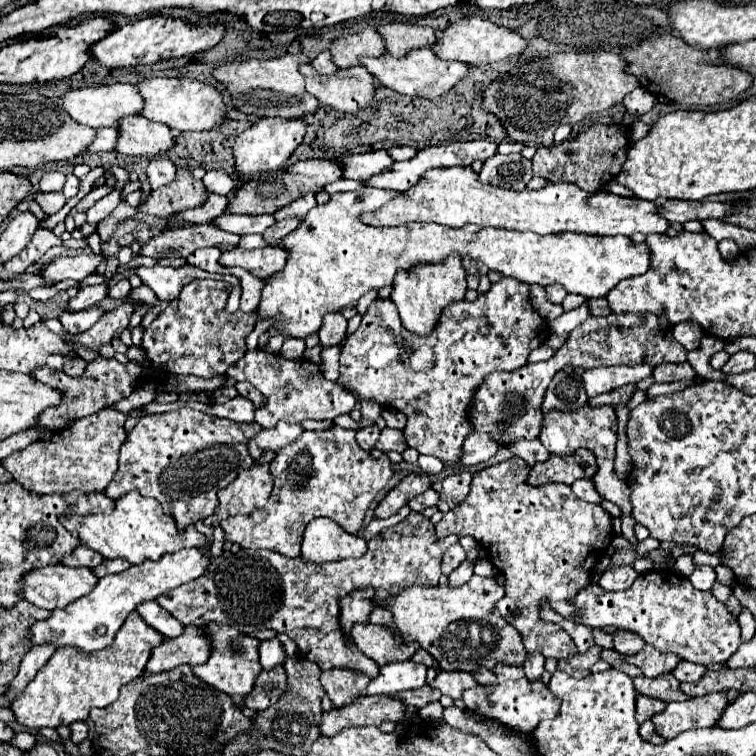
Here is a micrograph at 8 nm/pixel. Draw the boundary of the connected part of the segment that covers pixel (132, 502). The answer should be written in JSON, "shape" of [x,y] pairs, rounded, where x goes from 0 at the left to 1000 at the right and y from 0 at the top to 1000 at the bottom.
{"shape":[[[181,648],[152,661],[152,675],[144,683],[139,680],[120,680],[112,685],[81,683],[81,693],[94,704],[99,702],[102,690],[107,690],[102,701],[107,720],[131,730],[136,738],[165,738],[173,746],[187,746],[192,738],[210,741],[218,730],[234,730],[239,725],[253,725],[253,722],[258,722],[269,733],[276,730],[274,725],[276,714],[271,712],[271,706],[261,704],[255,693],[242,701],[234,698],[231,685],[221,683],[205,659],[192,659]]]}

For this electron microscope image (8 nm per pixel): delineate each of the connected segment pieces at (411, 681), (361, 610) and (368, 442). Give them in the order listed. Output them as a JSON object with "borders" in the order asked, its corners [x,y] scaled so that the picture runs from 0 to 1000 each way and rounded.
{"borders":[[[[544,873],[509,878],[501,886],[501,894],[493,897],[491,905],[485,907],[485,918],[488,921],[496,921],[496,918],[525,921],[533,913],[557,910],[562,905],[562,892],[565,892],[562,878],[549,878]]],[[[478,778],[475,783],[464,783],[464,788],[456,788],[451,794],[454,799],[454,836],[464,836],[470,823],[488,823],[488,812],[496,804],[493,802],[493,778]]],[[[485,563],[485,566],[478,566],[475,571],[472,571],[472,582],[475,582],[475,590],[480,593],[480,595],[493,595],[493,590],[496,590],[496,585],[501,582],[501,563]]]]}

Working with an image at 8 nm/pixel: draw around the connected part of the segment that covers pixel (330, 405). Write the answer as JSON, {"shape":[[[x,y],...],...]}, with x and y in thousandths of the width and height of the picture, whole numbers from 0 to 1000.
{"shape":[[[327,463],[324,471],[300,489],[300,497],[308,503],[332,505],[351,524],[351,534],[337,545],[337,558],[343,558],[348,566],[364,566],[369,556],[393,561],[409,553],[440,556],[451,548],[462,548],[472,534],[464,519],[448,513],[446,505],[435,505],[427,500],[422,481],[414,481],[401,474],[380,476],[369,468],[356,468],[348,463]]]}

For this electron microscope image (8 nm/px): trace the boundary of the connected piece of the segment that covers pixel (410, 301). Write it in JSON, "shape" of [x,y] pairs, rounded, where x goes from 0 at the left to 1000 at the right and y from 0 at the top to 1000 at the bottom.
{"shape":[[[597,339],[591,349],[573,349],[570,354],[554,354],[549,365],[538,365],[536,360],[528,360],[528,365],[522,365],[517,397],[522,399],[528,418],[533,423],[533,431],[541,439],[567,444],[575,437],[586,407],[599,399],[615,397],[615,386],[618,386],[615,354],[610,352],[607,339]]]}

